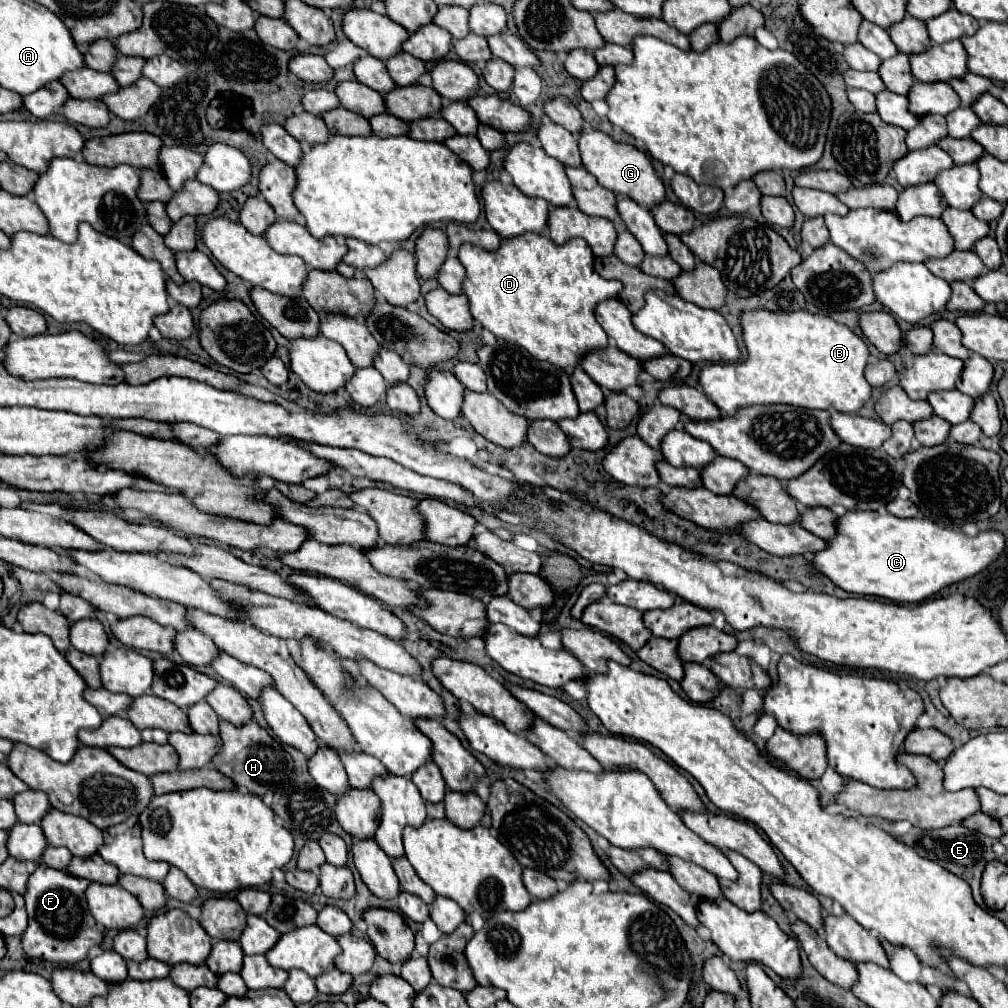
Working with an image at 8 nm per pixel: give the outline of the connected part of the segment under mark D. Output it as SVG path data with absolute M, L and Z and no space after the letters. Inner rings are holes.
M517 235L515 239L507 241L501 239L497 251L487 251L471 243L463 243L459 247L457 259L467 273L463 279L463 293L469 299L471 315L495 337L513 341L527 349L535 359L565 367L569 373L573 373L585 353L607 347L607 335L597 325L593 309L597 303L615 297L623 285L617 279L603 279L595 271L593 251L583 239L569 239L569 243L555 245L545 235Z

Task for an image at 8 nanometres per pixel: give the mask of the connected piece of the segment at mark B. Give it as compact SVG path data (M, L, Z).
M753 309L743 311L741 317L743 341L747 357L737 363L713 363L699 371L699 385L705 395L719 407L723 415L733 415L743 405L797 405L807 409L825 409L855 413L871 397L871 385L863 377L863 369L869 361L869 351L861 337L849 327L833 321L827 315L813 315L809 311L767 311Z

